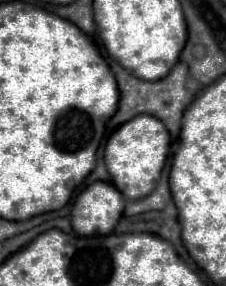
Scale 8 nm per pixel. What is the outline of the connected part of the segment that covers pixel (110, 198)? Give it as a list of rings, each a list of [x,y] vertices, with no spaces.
[[[110,182],[90,184],[74,202],[72,228],[78,236],[108,236],[124,210],[124,198]]]

